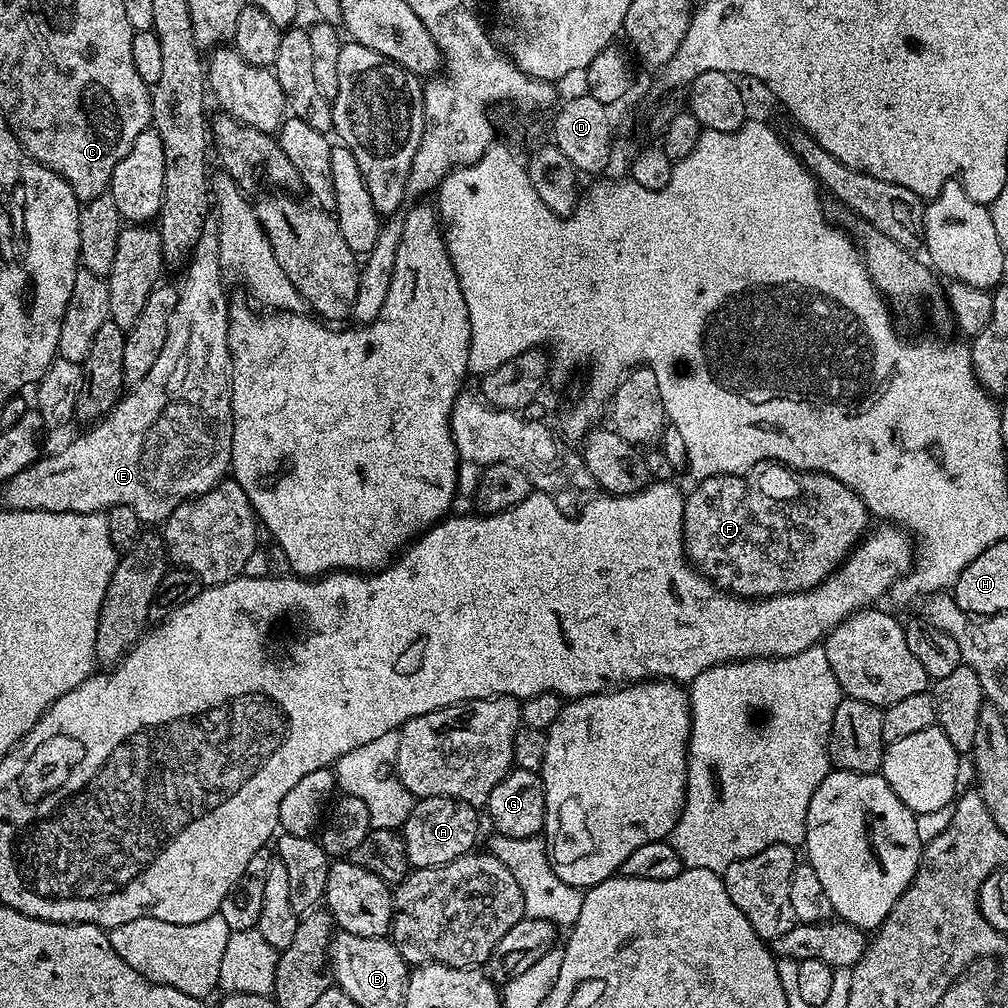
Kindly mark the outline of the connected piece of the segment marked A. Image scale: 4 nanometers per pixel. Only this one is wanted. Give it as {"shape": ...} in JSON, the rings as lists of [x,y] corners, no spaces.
{"shape":[[[425,796],[417,799],[402,825],[409,865],[412,868],[442,866],[473,851],[477,847],[476,835],[480,832],[480,820],[482,824],[481,813],[461,800],[445,796]]]}

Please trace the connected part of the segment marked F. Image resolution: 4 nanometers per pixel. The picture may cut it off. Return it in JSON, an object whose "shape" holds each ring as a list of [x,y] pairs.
{"shape":[[[765,462],[755,464],[749,472],[742,476],[706,476],[699,481],[700,484],[691,493],[687,493],[684,501],[684,552],[688,556],[688,562],[717,588],[731,592],[734,596],[745,598],[763,598],[765,596],[781,596],[791,592],[805,592],[811,588],[817,588],[825,578],[831,576],[837,568],[843,564],[852,549],[864,539],[869,531],[870,513],[862,498],[850,486],[838,482],[838,478],[827,476],[821,472],[797,472],[786,464]]]}

